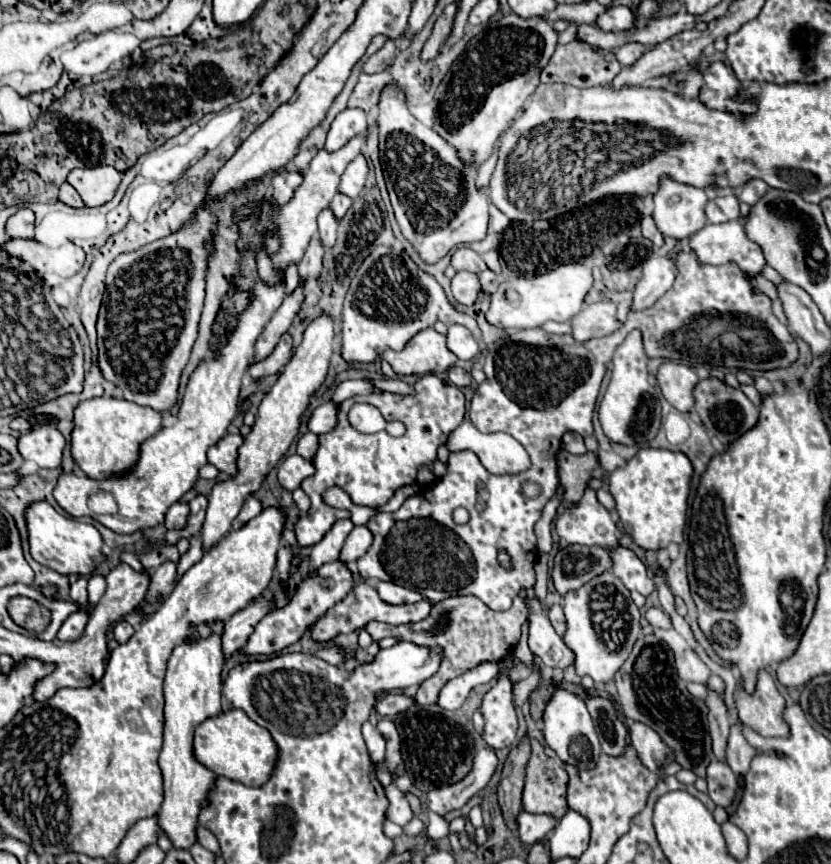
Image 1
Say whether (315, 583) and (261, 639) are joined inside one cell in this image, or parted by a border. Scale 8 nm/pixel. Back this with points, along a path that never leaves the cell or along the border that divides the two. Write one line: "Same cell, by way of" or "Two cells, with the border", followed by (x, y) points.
Same cell, by way of (280, 616), (264, 625)

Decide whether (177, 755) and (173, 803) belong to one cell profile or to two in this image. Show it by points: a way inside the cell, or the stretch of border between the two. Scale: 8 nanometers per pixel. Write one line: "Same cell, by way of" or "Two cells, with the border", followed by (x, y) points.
Same cell, by way of (178, 779)

